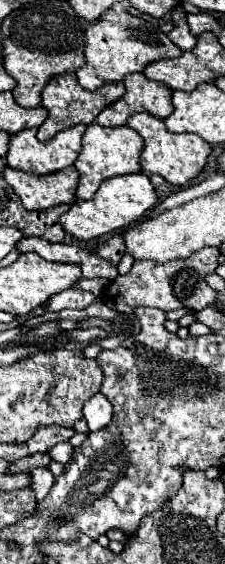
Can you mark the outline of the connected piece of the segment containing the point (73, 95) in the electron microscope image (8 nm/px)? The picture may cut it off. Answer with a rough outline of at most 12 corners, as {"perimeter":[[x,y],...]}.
{"perimeter":[[57,75],[43,89],[49,117],[37,139],[73,125],[91,125],[125,95],[123,83],[87,91],[75,75]]}

